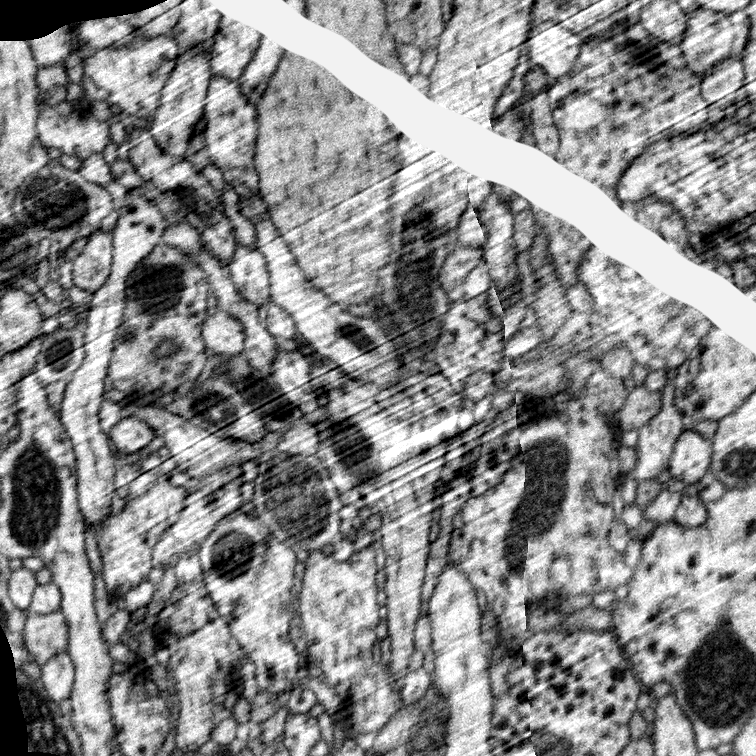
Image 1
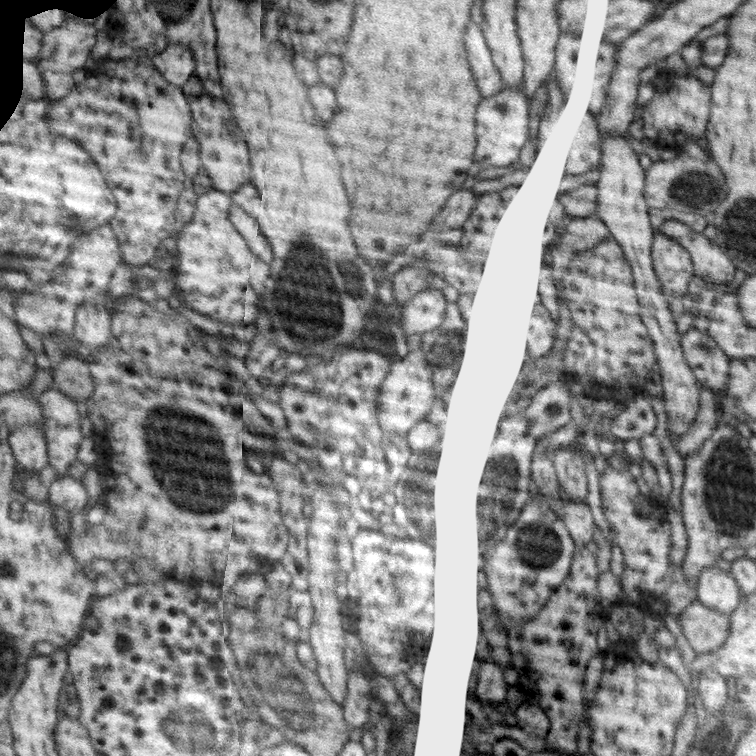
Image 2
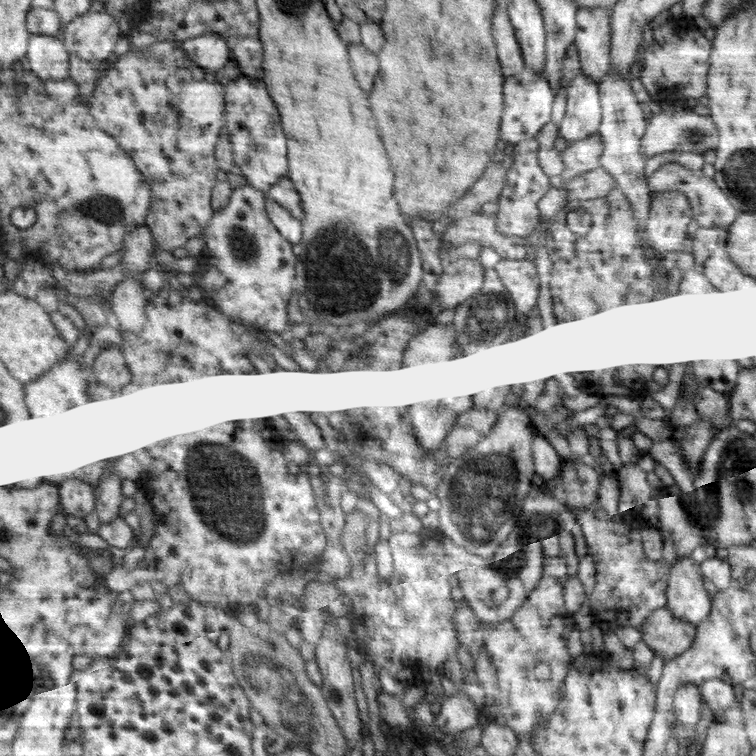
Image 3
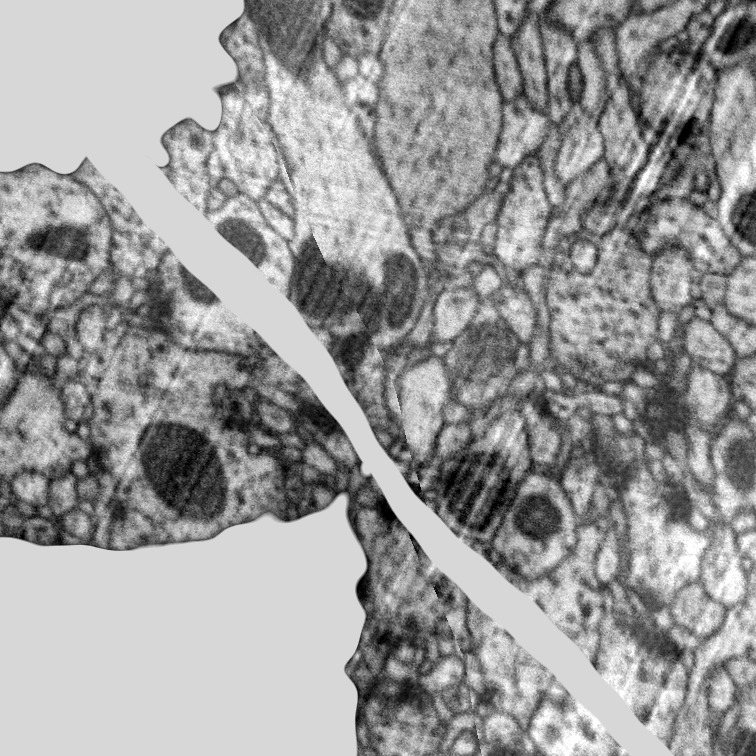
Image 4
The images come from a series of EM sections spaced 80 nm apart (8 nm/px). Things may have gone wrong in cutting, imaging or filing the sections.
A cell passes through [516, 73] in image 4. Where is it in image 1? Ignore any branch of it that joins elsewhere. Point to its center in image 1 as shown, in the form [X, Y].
[254, 82]

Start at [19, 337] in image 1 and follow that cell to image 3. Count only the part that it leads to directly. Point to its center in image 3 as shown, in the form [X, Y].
[710, 243]

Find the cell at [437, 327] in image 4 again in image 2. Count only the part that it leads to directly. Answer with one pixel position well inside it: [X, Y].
[425, 312]

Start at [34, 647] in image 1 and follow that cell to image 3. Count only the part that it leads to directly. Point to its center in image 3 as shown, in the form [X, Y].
[666, 636]

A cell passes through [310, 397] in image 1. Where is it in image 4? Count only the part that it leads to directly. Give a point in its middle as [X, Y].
[425, 389]

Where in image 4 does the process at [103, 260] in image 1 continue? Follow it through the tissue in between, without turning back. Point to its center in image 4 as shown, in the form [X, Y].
[670, 274]

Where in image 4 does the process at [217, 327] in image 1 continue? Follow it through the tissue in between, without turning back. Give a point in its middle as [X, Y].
[513, 306]

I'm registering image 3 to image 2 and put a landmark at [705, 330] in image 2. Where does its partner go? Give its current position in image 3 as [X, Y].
[703, 268]

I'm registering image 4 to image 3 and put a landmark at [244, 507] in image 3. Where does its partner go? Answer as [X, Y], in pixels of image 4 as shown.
[205, 488]

